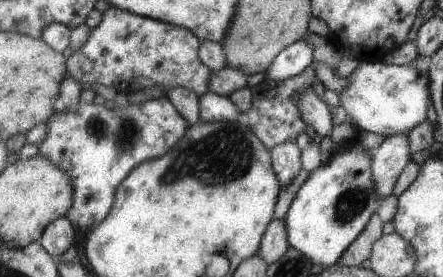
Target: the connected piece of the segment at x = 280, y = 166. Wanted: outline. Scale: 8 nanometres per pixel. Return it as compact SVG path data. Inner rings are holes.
M284 140L269 148L270 162L278 178L280 188L287 186L301 168L300 151L295 141Z

